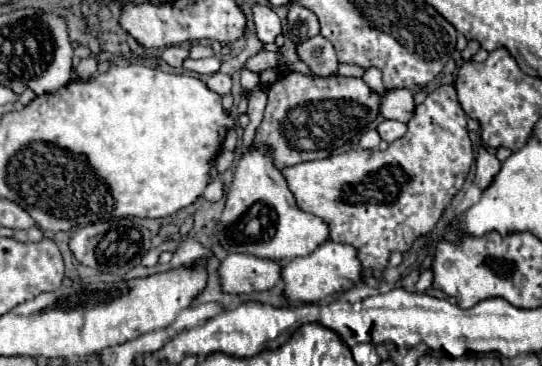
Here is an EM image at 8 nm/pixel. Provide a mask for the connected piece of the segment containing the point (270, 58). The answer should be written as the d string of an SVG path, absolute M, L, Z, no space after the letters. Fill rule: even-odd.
M259 50L255 56L251 56L245 62L245 70L251 70L255 74L261 74L267 68L277 68L281 62L281 54L279 52L269 52L269 50Z

